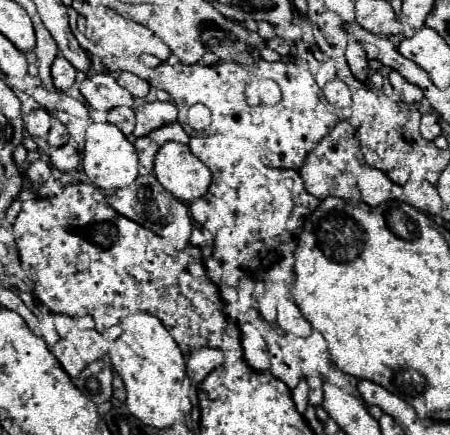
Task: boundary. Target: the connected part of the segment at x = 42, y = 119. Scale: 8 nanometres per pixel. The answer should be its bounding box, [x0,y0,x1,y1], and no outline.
[25,108,51,136]

